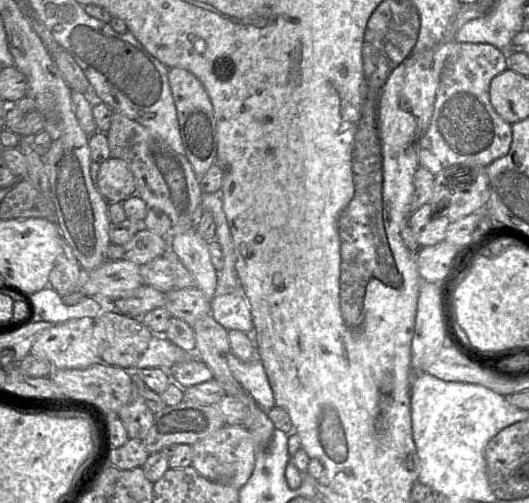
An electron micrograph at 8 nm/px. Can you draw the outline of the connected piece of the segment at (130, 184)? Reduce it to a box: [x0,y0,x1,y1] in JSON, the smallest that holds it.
[96,157,136,203]

